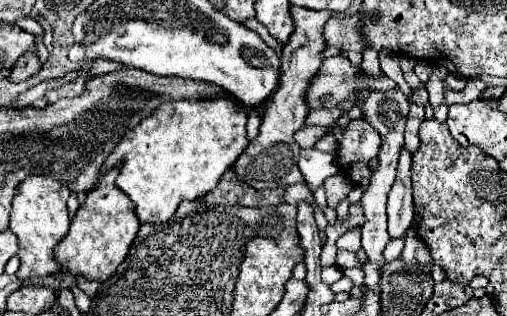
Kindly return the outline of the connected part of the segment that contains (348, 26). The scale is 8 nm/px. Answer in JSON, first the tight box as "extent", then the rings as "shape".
{"extent":[324,16,364,52],"shape":[[[346,16],[346,18],[330,18],[324,26],[324,36],[330,46],[338,46],[344,52],[362,52],[364,44],[360,34],[356,32],[356,22],[360,16]]]}

